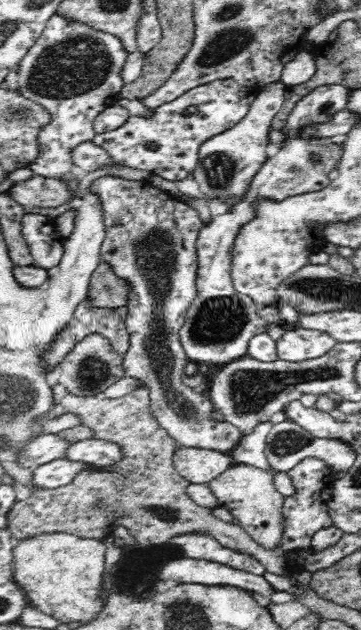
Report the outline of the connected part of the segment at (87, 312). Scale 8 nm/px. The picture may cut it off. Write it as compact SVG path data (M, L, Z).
M85 297L84 301L77 305L73 317L67 321L63 331L51 343L50 351L44 356L44 363L48 365L47 373L50 371L56 373L58 365L73 351L75 344L78 344L79 341L89 334L101 334L103 337L106 337L111 342L113 350L123 357L127 353L130 344L130 337L126 328L126 313L126 306L113 309L97 308L90 304L89 298Z

